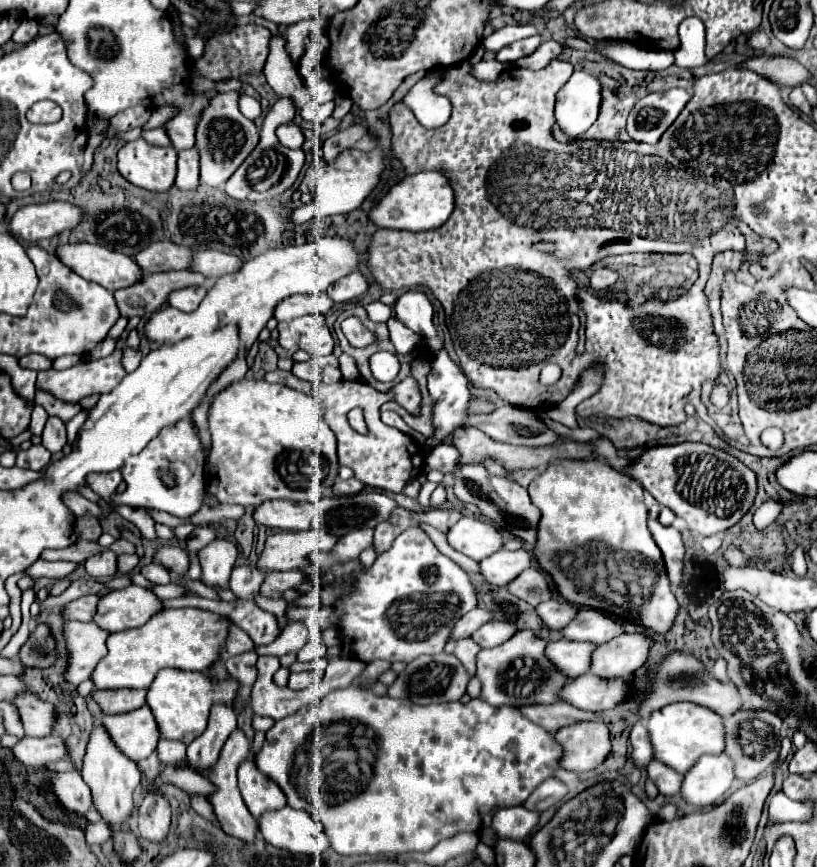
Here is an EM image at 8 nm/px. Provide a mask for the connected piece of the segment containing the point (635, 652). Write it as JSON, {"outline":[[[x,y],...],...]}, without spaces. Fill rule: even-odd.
{"outline":[[[622,634],[594,650],[592,674],[600,678],[628,678],[636,672],[628,668],[642,668],[646,664],[652,644],[652,638],[646,634]]]}

